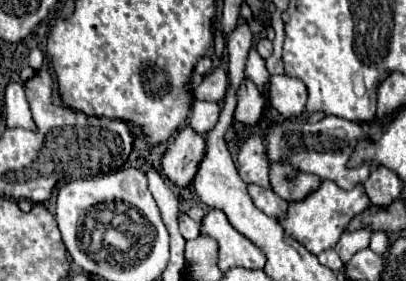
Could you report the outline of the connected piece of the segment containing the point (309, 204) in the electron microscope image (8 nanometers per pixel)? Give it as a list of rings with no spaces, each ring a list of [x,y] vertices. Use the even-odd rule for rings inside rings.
[[[323,181],[321,187],[315,193],[311,193],[305,201],[289,203],[289,215],[285,221],[281,221],[281,225],[289,237],[295,237],[311,253],[319,255],[321,251],[335,247],[335,243],[345,231],[345,225],[367,207],[369,207],[369,197],[365,195],[363,185],[355,185],[353,189],[345,191],[333,181]]]

